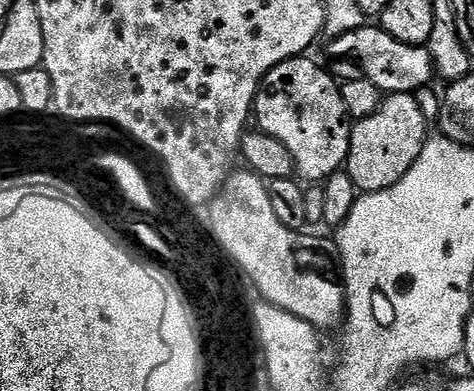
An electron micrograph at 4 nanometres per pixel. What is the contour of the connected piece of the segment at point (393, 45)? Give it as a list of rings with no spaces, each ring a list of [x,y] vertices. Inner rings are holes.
[[[364,25],[349,33],[341,33],[330,40],[327,51],[332,60],[353,61],[363,70],[363,78],[373,81],[377,89],[387,95],[409,95],[432,86],[431,79],[436,78],[433,57],[426,46],[414,47],[397,42],[378,25]]]

